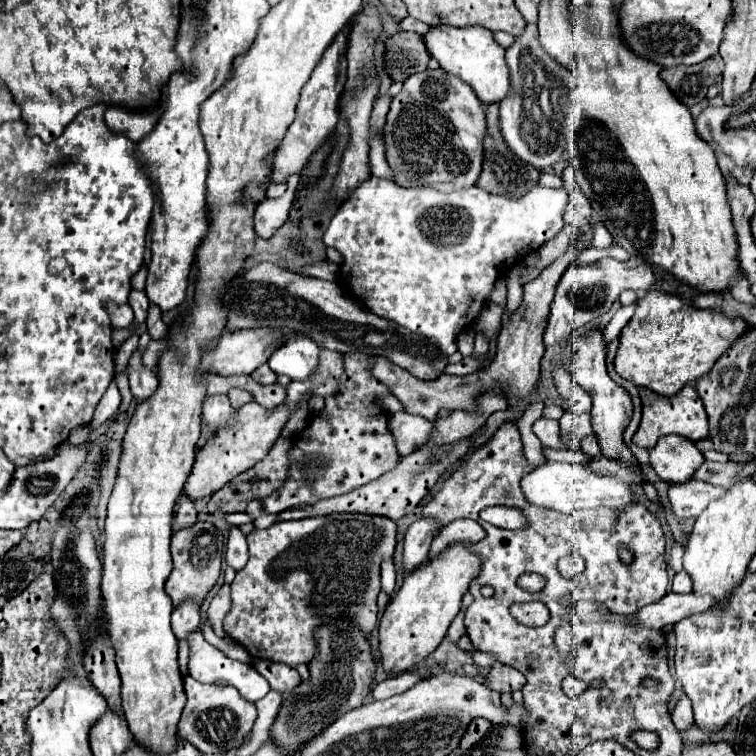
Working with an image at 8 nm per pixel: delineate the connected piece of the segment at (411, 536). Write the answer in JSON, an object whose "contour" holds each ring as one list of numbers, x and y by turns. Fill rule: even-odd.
{"contour":[[418,519,408,527,404,537,404,559,402,559,406,573,414,571,416,567,420,567,420,563,426,561,430,543,436,535,438,529,430,519]]}

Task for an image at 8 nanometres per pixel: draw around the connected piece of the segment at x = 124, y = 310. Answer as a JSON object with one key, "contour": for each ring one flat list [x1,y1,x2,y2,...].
{"contour":[[106,303,106,311,110,315,110,321,112,321,112,327,116,329,124,329,124,327,130,327,132,321,134,321,134,311,128,303,124,305,116,305,116,303]]}

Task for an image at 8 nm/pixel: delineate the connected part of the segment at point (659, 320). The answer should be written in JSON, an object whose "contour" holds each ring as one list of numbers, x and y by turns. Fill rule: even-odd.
{"contour":[[660,291,646,293,628,325,620,333,614,369,626,381,646,387,658,395,676,395,684,385,710,373,714,363,748,331,744,319,728,319,714,309,694,309,676,295]]}

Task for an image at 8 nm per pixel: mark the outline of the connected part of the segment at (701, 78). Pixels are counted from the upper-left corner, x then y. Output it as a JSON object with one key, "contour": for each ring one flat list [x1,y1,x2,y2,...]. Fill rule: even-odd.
{"contour":[[712,55,706,63,698,63,698,67,670,67,662,69,660,77,676,95,676,99,688,107,706,99,708,87,722,73,724,63,720,55]]}

